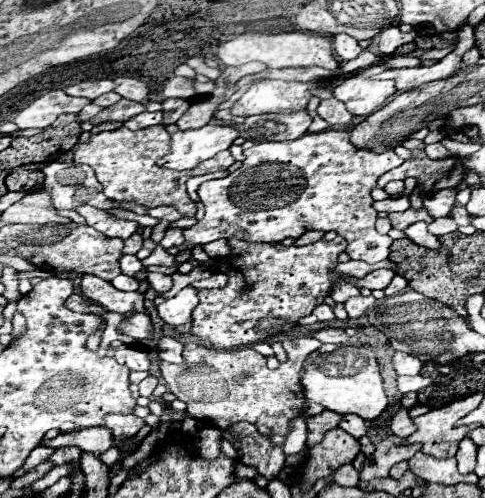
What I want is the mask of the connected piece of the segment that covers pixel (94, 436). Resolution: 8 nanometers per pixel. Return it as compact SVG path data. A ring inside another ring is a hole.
M95 426L95 428L83 428L83 430L73 430L67 434L59 434L53 440L43 440L43 446L51 448L63 448L63 446L77 446L85 452L93 454L103 454L113 446L113 434L105 426Z

